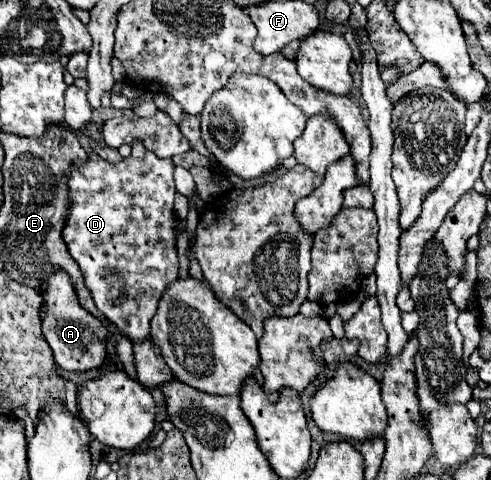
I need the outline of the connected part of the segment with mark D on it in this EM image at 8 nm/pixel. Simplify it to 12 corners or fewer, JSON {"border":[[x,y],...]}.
{"border":[[174,162],[70,168],[62,238],[132,342],[178,278]]}

